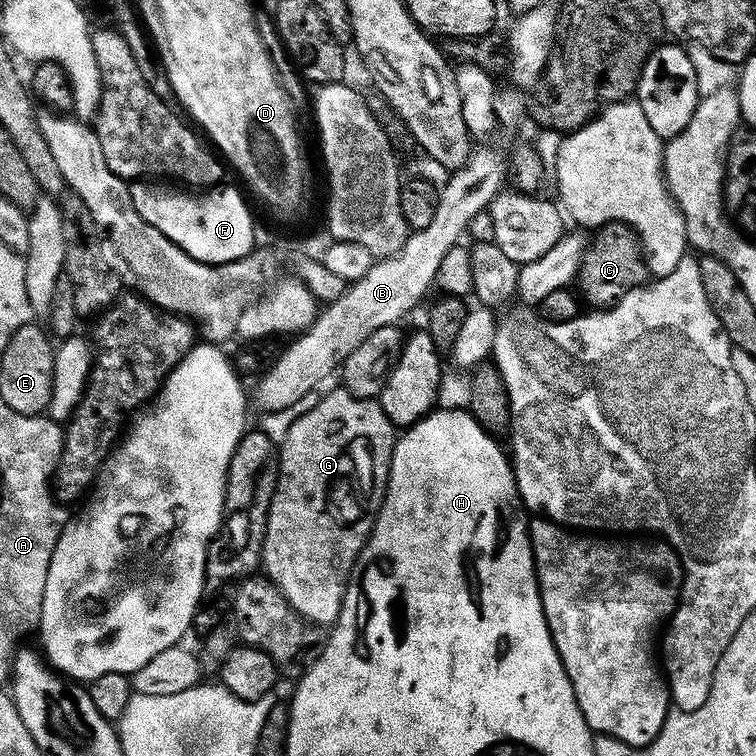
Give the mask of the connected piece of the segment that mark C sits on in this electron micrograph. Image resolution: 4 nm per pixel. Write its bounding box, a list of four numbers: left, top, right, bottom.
[576,220,650,310]

